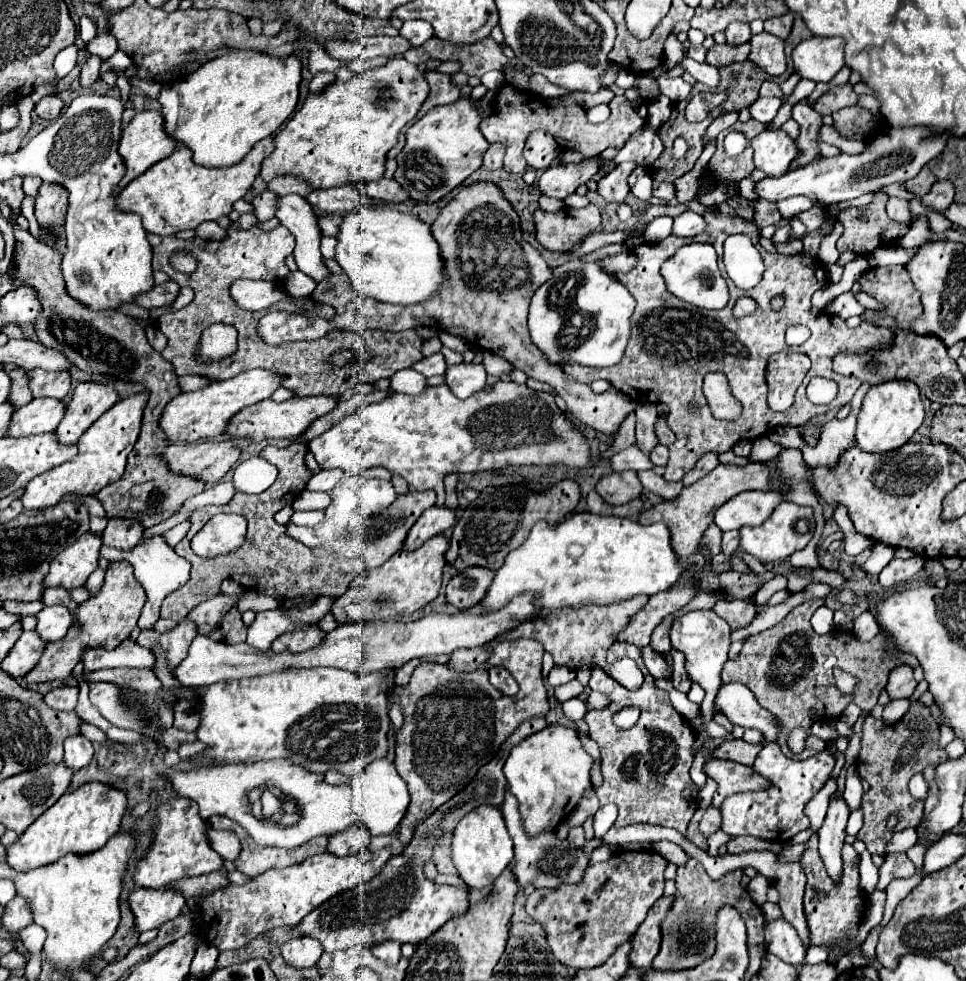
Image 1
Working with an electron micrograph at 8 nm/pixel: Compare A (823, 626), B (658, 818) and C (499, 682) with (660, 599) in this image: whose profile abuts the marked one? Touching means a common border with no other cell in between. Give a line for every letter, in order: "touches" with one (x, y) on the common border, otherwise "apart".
A: apart
B: touches (629, 643)
C: apart

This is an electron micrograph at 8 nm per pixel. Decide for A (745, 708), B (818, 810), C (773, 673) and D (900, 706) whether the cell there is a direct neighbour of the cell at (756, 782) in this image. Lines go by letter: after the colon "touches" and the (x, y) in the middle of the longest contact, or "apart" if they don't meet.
A: apart
B: apart
C: apart
D: apart

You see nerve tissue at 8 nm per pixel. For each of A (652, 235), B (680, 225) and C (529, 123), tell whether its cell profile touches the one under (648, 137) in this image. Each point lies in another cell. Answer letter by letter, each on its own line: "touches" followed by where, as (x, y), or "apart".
A: apart
B: apart
C: touches (632, 135)

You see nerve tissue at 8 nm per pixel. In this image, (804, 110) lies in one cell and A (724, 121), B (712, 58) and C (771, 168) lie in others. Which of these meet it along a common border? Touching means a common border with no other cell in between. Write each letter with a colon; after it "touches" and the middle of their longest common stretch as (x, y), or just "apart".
A: apart
B: apart
C: touches (797, 149)

